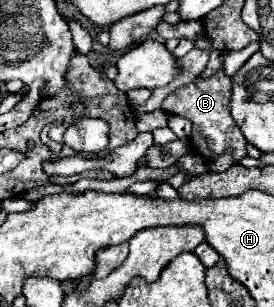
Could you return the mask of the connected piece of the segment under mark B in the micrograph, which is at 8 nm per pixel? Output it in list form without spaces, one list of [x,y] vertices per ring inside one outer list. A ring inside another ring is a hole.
[[[220,68],[210,78],[198,78],[192,84],[186,84],[186,86],[178,88],[176,92],[168,94],[162,102],[162,110],[192,120],[194,132],[190,136],[190,142],[192,142],[190,146],[202,158],[214,160],[214,158],[222,156],[226,150],[232,150],[232,160],[234,160],[234,164],[238,164],[246,156],[246,138],[242,136],[240,128],[230,118],[228,92],[224,92],[224,90],[230,90],[230,78],[226,76],[224,68]]]

